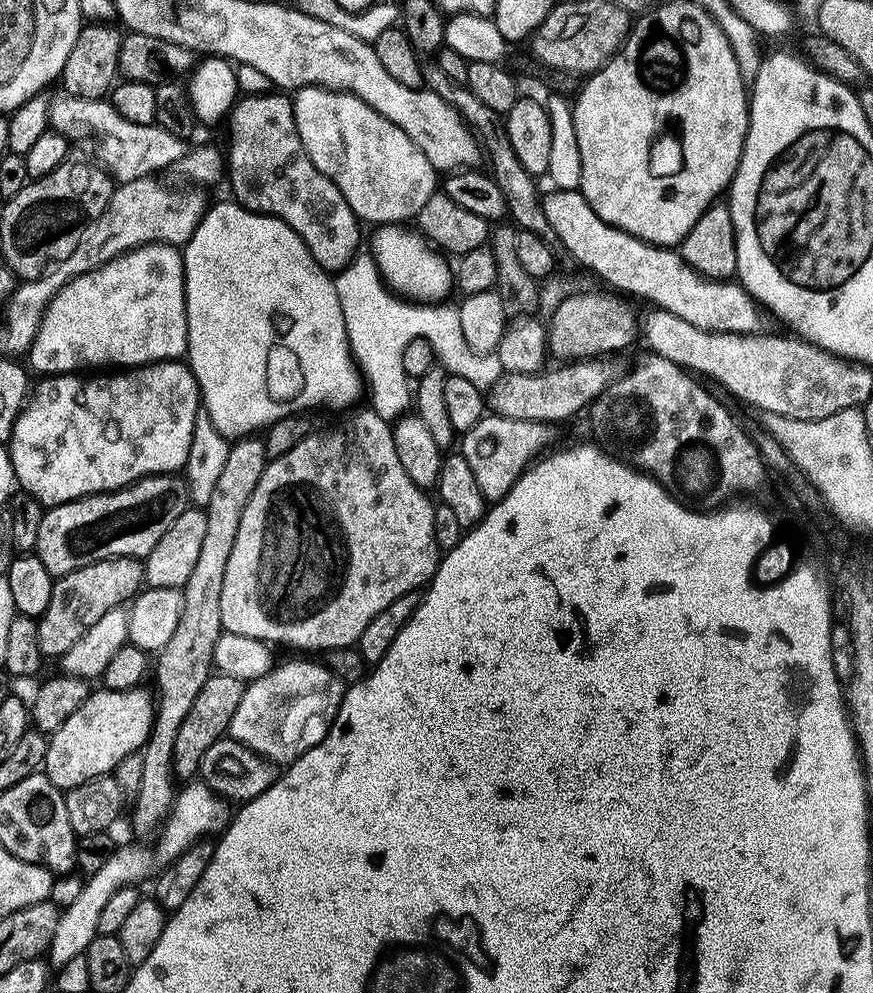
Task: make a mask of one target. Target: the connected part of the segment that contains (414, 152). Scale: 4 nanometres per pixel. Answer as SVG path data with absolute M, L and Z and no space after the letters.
M301 88L295 93L294 103L296 106L296 121L298 122L298 134L302 134L302 142L306 146L306 150L310 154L310 158L314 162L314 166L318 166L318 170L322 170L322 174L326 174L326 178L330 178L330 182L334 182L334 186L338 186L338 190L342 190L342 194L346 198L346 202L350 202L350 206L354 210L354 214L365 225L376 224L375 226L404 226L409 222L415 221L420 215L422 206L426 206L426 202L430 202L432 196L438 192L438 173L435 166L426 158L426 154L422 154L422 150L418 150L418 146L414 146L414 142L404 133L401 128L394 126L394 122L390 122L386 118L382 118L382 114L378 114L366 102L362 102L356 96L349 96L347 92L329 92L327 88Z

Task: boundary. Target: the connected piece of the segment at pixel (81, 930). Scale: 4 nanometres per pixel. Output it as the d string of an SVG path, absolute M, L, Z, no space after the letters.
M117 847L114 858L110 858L110 862L106 862L106 867L98 870L98 874L94 874L85 883L78 902L74 902L74 906L61 911L58 930L54 934L54 942L50 949L51 967L56 970L65 968L68 963L74 962L74 958L85 955L89 946L96 941L100 931L102 910L110 902L110 898L114 898L114 894L124 888L140 886L147 876L148 852L146 849Z

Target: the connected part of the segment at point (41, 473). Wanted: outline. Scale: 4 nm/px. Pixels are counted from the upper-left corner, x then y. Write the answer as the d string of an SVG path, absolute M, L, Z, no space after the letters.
M169 362L167 364L149 364L146 368L137 368L135 370L120 370L115 374L69 374L67 376L49 376L39 381L41 384L35 385L34 391L31 393L30 399L27 404L24 405L24 410L21 412L19 418L16 420L16 425L12 431L12 438L10 441L10 455L12 458L12 469L16 472L17 485L27 495L33 496L39 504L43 504L45 509L57 508L63 504L69 504L75 500L85 500L87 496L101 496L103 492L118 492L122 488L129 488L131 484L137 484L139 480L143 480L150 476L170 476L173 474L180 474L187 469L188 459L190 458L190 450L194 446L194 438L198 431L198 425L200 416L202 420L202 397L200 394L200 387L196 381L196 376L193 374L191 367L184 362Z

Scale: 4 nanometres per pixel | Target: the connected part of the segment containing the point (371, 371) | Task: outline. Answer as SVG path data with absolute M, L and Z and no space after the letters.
M371 255L356 257L351 266L337 273L335 289L346 320L353 359L367 379L368 394L372 396L371 409L384 421L394 424L413 407L412 381L403 365L406 348L413 342L429 342L439 367L447 370L449 376L469 380L483 392L491 391L505 375L503 362L497 353L479 355L468 344L457 305L450 306L448 302L420 304L393 295Z

